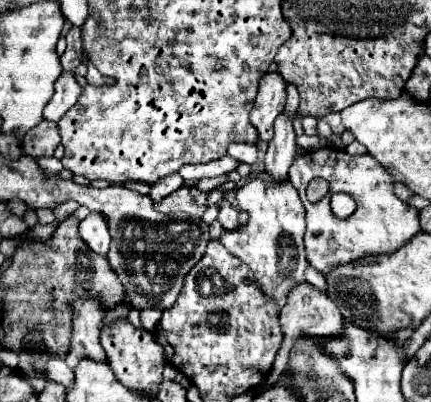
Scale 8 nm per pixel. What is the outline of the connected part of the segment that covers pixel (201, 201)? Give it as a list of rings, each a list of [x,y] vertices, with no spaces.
[[[182,185],[172,195],[154,203],[162,213],[188,213],[194,219],[202,217],[208,207],[208,193],[202,193],[194,185]]]

